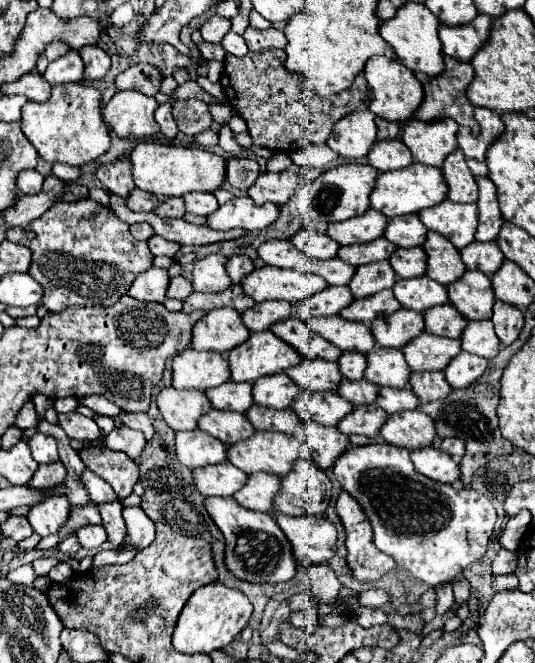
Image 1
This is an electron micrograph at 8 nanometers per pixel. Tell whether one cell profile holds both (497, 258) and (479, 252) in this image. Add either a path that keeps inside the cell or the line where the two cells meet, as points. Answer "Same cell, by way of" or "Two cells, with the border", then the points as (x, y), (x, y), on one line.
Same cell, by way of (490, 250)

